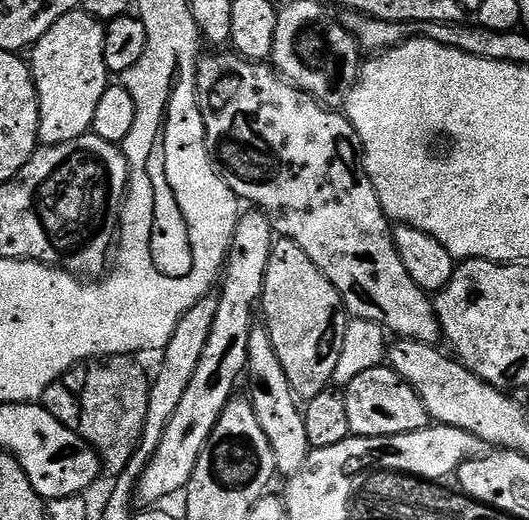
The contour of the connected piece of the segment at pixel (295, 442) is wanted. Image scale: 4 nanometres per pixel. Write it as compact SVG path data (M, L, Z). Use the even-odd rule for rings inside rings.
M251 330L248 357L250 358L248 375L254 378L252 402L256 421L260 421L260 429L264 429L272 445L275 468L281 474L283 471L283 476L289 477L302 470L312 450L308 441L308 429L304 429L304 414L300 410L300 403L294 394L292 385L284 373L284 365L280 365L280 357L276 357L276 349L272 349L269 331Z

